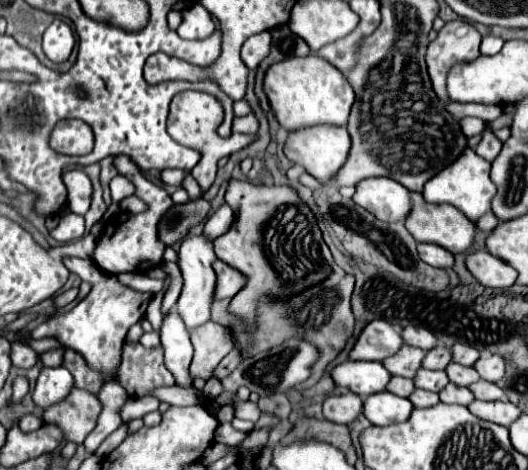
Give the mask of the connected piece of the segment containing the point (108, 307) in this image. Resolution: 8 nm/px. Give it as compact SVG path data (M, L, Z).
M66 258L64 264L70 272L77 273L82 281L88 280L90 292L68 314L52 316L44 320L40 326L36 326L32 330L32 338L56 338L64 348L72 348L80 352L92 368L104 372L106 376L114 372L116 364L120 362L120 350L122 350L126 332L130 330L132 324L142 320L142 316L146 314L148 302L144 300L142 292L136 292L120 284L114 274L104 272L90 259Z

